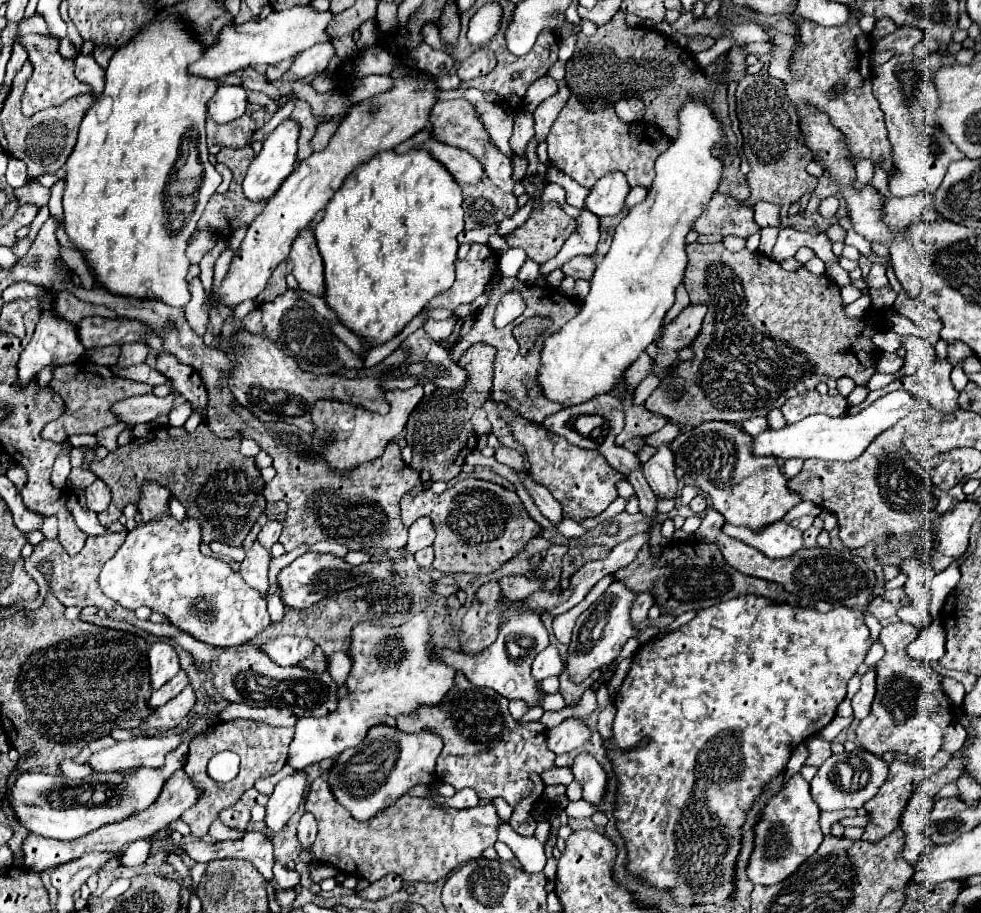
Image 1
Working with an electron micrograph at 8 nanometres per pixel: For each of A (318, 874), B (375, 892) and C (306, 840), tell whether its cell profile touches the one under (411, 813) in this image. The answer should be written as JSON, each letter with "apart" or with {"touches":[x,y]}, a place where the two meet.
{"A":{"touches":[333,866]},"B":{"touches":[388,874]},"C":{"touches":[316,832]}}

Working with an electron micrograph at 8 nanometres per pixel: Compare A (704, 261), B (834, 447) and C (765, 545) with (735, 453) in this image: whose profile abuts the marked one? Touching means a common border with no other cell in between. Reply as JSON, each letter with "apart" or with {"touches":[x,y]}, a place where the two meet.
{"A":{"touches":[712,420]},"B":{"touches":[759,456]},"C":{"touches":[749,529]}}

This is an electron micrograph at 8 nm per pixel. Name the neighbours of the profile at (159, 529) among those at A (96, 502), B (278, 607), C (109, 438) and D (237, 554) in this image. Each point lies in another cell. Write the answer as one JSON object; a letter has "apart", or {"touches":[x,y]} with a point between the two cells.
{"A":"apart","B":{"touches":[267,610]},"C":"apart","D":{"touches":[221,557]}}

